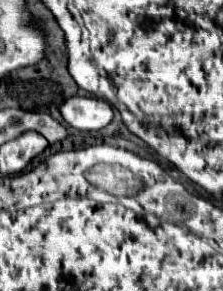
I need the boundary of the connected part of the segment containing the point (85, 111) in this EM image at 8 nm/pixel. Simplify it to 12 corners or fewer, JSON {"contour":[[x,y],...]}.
{"contour":[[70,97],[60,113],[78,131],[112,121],[110,103]]}

